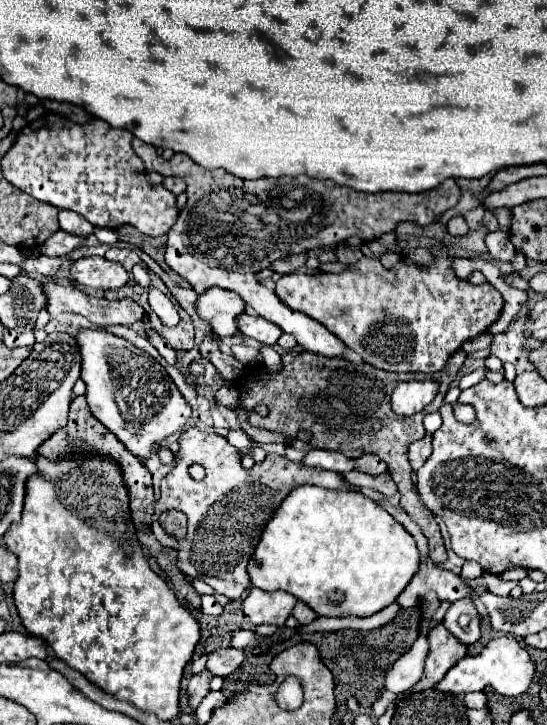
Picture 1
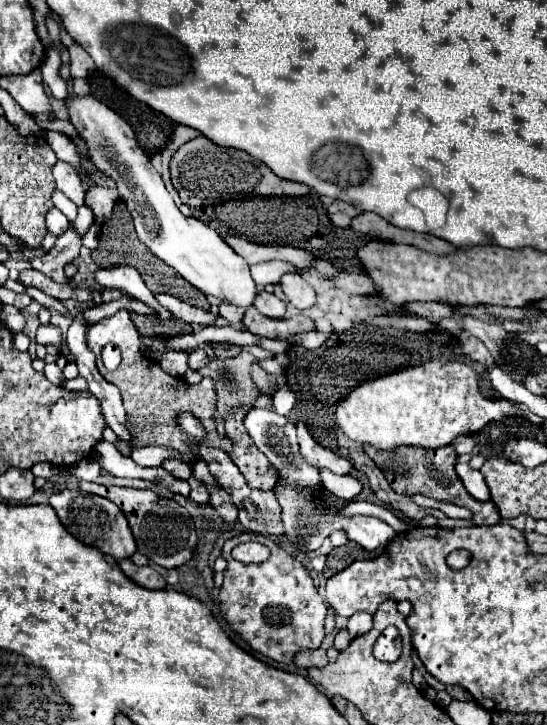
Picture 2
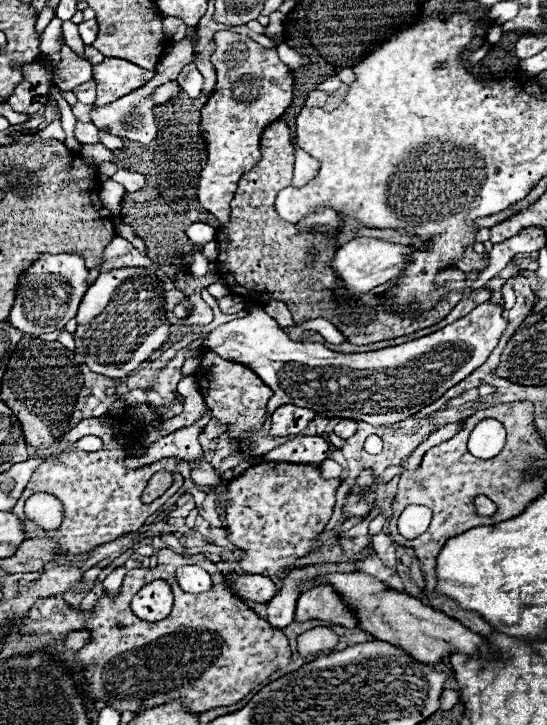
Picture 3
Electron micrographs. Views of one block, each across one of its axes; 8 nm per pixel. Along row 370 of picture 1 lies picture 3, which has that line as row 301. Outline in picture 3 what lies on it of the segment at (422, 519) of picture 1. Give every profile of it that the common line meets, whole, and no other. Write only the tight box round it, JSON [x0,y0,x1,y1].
[216,120,464,346]

